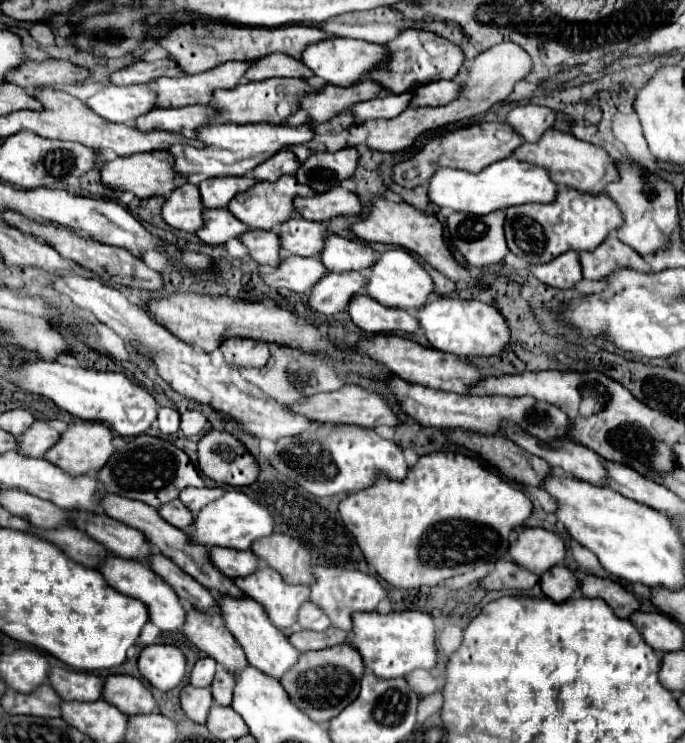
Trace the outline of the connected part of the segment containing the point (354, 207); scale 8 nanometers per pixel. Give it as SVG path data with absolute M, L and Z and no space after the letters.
M336 186L324 194L316 194L314 198L296 198L294 206L298 214L304 216L306 220L320 220L320 222L328 222L338 216L352 218L362 212L360 198L342 186Z

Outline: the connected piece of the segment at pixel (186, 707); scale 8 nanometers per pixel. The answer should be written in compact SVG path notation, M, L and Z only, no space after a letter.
M188 684L180 690L180 706L184 714L198 724L206 722L206 716L212 704L214 704L214 698L210 688L194 688Z

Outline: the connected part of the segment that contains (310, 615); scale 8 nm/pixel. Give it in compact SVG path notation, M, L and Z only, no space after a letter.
M304 602L302 610L298 610L298 626L306 628L306 630L322 632L322 630L330 628L330 620L318 606L314 606L312 602Z

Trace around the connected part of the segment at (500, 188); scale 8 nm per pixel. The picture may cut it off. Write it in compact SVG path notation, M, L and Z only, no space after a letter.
M512 156L490 164L478 174L454 170L454 168L440 168L432 176L430 190L428 190L428 196L436 206L452 208L456 212L466 212L466 214L476 214L476 216L484 216L494 210L506 210L510 206L528 204L528 202L548 204L556 198L556 194L558 194L558 186L552 182L550 172L546 168L520 162Z

